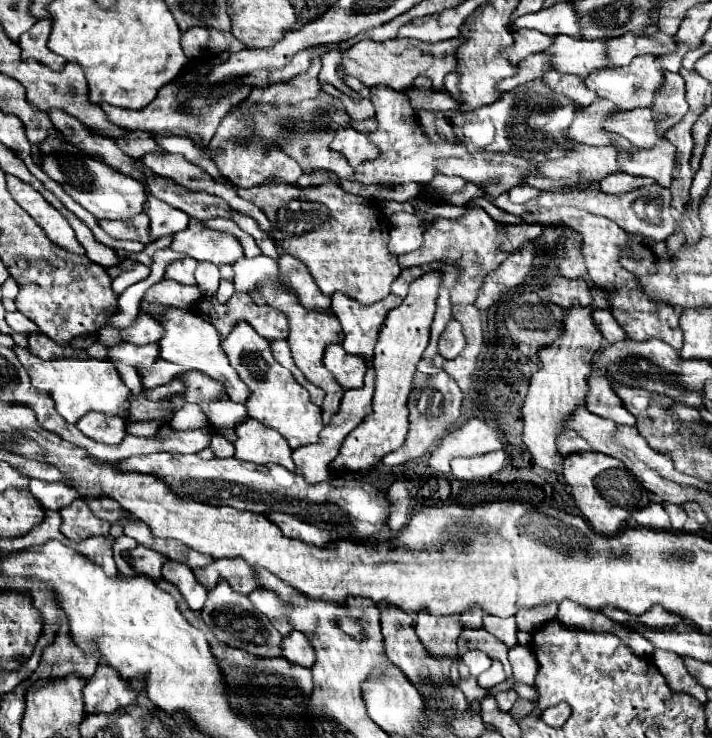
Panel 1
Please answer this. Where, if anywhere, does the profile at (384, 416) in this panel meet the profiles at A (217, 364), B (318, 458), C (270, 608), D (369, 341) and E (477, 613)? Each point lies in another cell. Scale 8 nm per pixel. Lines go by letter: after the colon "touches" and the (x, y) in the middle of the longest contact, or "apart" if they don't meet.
A: apart
B: touches (357, 424)
C: apart
D: touches (380, 329)
E: apart

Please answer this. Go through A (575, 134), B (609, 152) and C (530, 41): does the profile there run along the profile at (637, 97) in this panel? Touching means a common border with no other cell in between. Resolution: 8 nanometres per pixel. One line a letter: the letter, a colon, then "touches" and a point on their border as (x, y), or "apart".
A: touches (609, 100)
B: apart
C: apart

